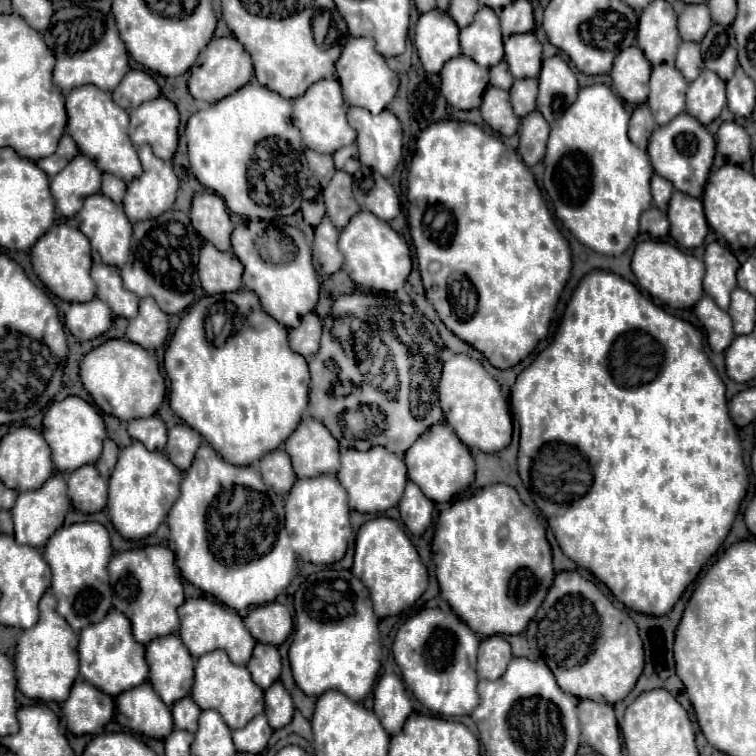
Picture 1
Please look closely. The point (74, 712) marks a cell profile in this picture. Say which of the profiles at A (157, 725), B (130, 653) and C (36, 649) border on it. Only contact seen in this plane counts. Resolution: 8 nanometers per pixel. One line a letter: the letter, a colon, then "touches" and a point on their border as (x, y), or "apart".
A: touches (114, 708)
B: touches (96, 687)
C: touches (69, 690)

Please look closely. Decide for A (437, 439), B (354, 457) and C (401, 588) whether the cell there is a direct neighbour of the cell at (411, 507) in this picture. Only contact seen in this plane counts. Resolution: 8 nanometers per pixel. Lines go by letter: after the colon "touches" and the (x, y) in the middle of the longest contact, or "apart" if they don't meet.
A: touches (422, 491)
B: touches (403, 492)
C: touches (405, 530)

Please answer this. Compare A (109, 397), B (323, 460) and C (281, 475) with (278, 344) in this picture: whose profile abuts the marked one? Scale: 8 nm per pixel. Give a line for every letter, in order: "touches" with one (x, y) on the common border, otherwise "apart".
A: touches (166, 381)
B: touches (292, 431)
C: touches (266, 453)

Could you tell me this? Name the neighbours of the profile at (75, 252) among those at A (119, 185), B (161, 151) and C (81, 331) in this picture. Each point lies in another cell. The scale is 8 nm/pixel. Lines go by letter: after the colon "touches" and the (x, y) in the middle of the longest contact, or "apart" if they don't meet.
A: apart
B: apart
C: touches (80, 302)

